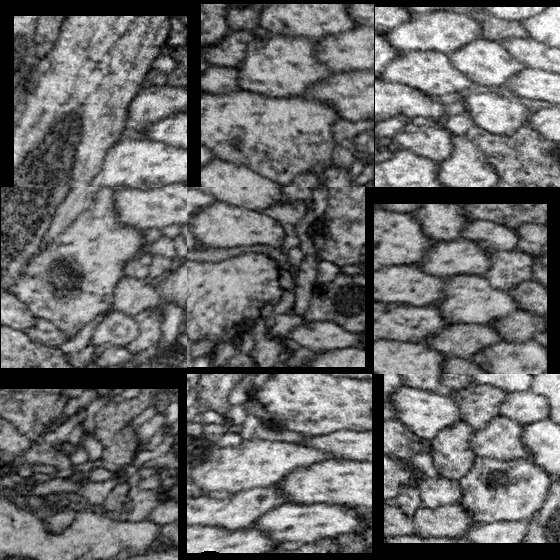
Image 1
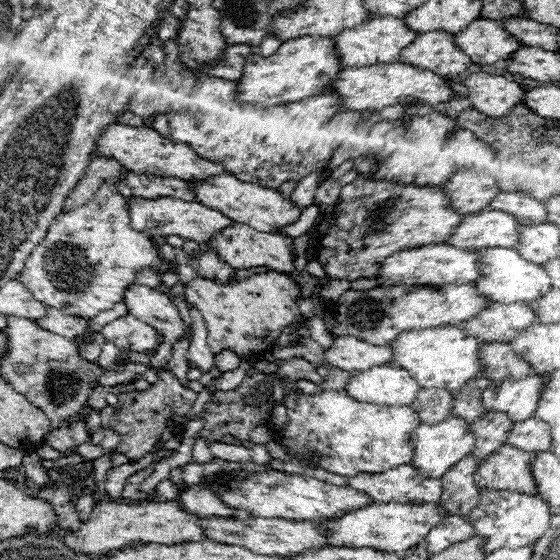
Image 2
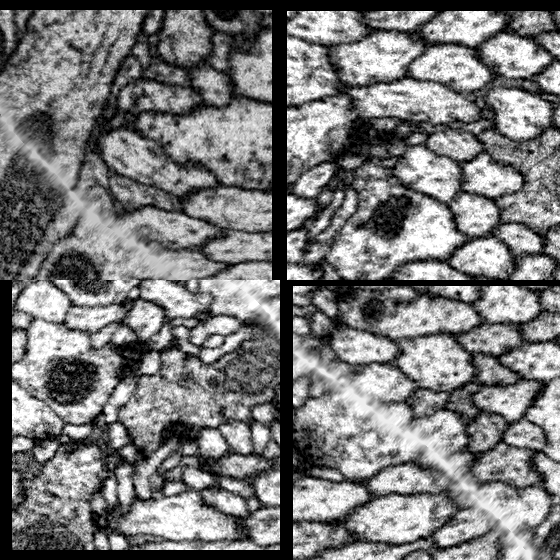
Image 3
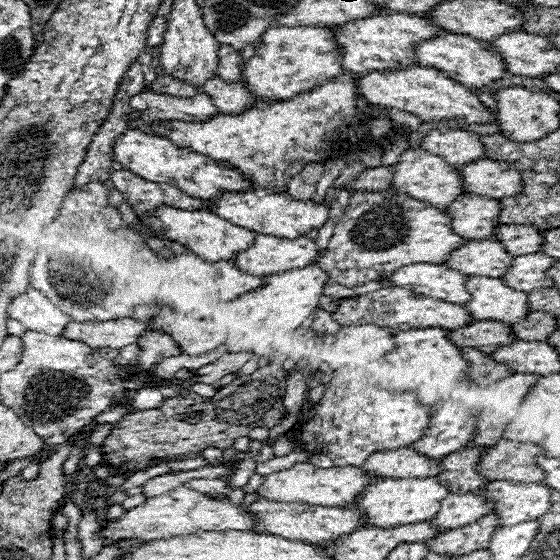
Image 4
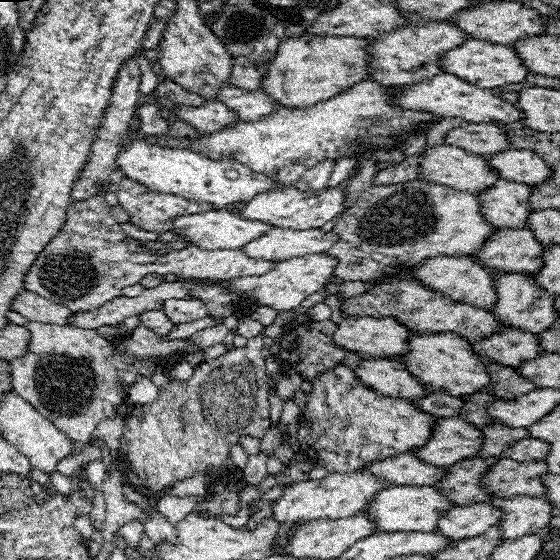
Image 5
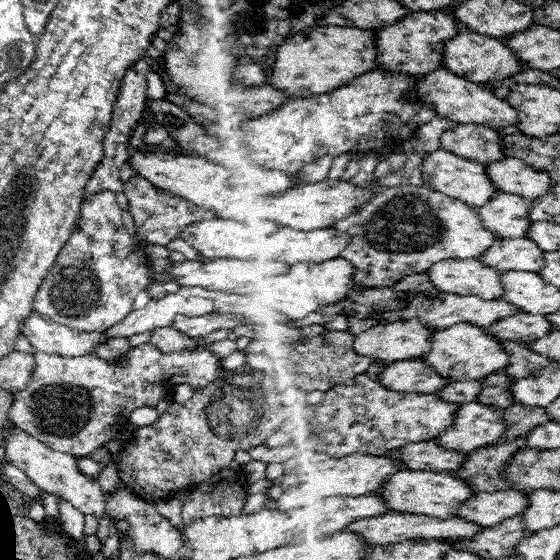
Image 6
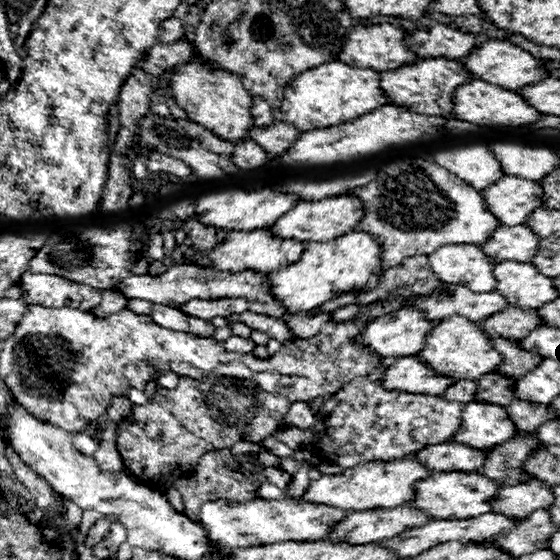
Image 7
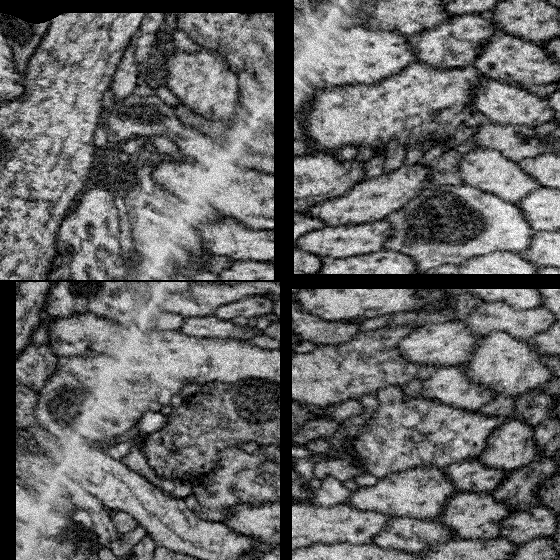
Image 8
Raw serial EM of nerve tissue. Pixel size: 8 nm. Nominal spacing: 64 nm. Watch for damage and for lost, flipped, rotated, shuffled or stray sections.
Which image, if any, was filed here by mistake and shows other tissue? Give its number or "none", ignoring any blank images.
none

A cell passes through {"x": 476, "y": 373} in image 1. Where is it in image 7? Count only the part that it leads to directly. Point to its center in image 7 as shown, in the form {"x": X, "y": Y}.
{"x": 516, "y": 360}

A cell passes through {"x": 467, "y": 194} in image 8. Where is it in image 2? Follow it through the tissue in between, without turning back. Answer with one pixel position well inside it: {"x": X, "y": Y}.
{"x": 372, "y": 223}

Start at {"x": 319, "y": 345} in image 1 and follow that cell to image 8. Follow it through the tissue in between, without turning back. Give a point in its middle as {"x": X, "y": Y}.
{"x": 441, "y": 344}

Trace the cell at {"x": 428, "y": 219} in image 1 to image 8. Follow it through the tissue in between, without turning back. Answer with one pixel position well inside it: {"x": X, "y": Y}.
{"x": 545, "y": 210}

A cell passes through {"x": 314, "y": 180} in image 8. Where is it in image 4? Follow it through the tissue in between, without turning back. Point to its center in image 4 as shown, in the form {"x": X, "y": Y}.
{"x": 151, "y": 158}

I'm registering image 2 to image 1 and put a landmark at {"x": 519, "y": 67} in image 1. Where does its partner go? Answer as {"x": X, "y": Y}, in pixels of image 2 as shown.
{"x": 505, "y": 43}

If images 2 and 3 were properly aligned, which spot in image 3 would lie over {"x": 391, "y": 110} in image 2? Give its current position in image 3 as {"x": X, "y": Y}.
{"x": 396, "y": 121}

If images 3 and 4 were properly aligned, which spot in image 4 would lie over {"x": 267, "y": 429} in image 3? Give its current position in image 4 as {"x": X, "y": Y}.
{"x": 261, "y": 441}

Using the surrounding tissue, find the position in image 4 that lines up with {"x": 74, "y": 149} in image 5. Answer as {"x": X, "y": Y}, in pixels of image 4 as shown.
{"x": 80, "y": 139}

